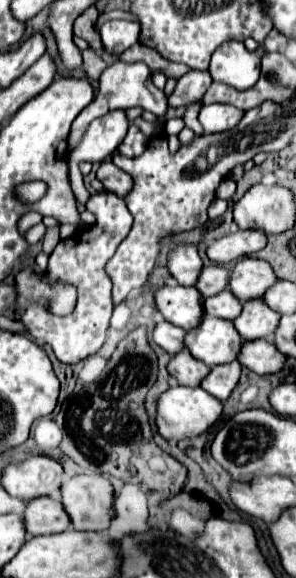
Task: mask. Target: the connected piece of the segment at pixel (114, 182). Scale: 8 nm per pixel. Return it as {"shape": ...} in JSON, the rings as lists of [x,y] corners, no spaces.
{"shape":[[[111,161],[101,163],[101,167],[97,169],[97,179],[103,183],[105,191],[115,193],[119,197],[127,195],[127,191],[133,185],[133,179],[125,171],[121,171],[119,167],[115,167]]]}

